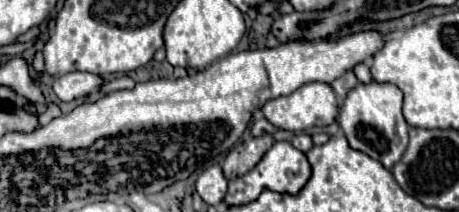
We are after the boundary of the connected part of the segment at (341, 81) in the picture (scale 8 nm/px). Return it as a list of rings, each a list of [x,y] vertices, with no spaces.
[[[347,71],[345,75],[341,75],[339,79],[335,79],[333,83],[331,83],[331,87],[333,87],[333,91],[337,93],[337,97],[343,101],[345,99],[345,95],[357,85],[359,81],[357,81],[357,77],[351,73],[351,71]]]

